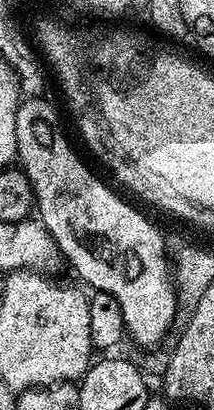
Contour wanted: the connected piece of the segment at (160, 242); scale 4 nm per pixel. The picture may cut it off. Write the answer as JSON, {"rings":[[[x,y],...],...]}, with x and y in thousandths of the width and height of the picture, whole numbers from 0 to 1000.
{"rings":[[[121,239],[89,251],[75,278],[79,398],[98,417],[140,437],[159,468],[159,495],[187,544],[234,566],[262,590],[285,632],[346,651],[346,663],[388,683],[388,695],[425,693],[439,712],[500,712],[561,737],[561,766],[603,827],[701,844],[738,839],[794,810],[813,768],[841,749],[841,722],[822,710],[804,644],[776,637],[776,585],[757,566],[664,517],[640,517],[589,488],[565,488],[393,393],[364,383],[355,363],[327,354],[271,273],[215,239]]]}

